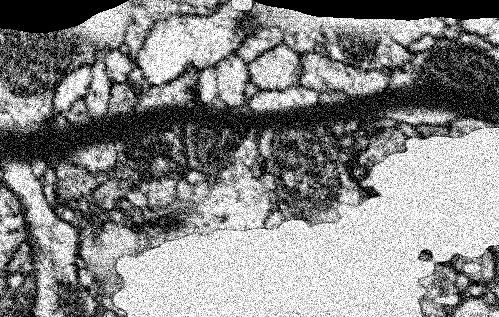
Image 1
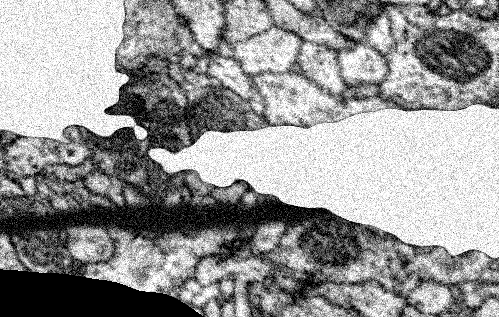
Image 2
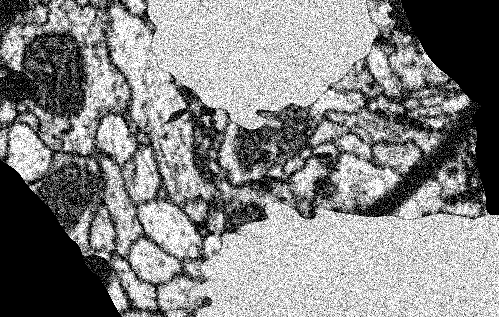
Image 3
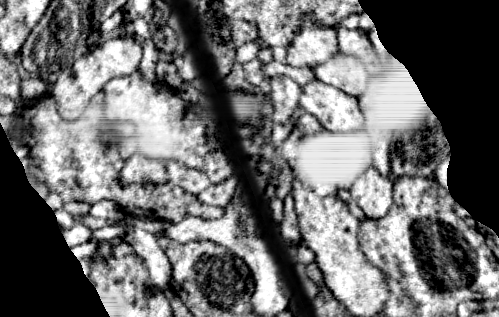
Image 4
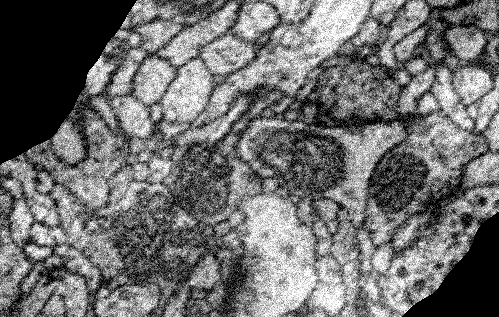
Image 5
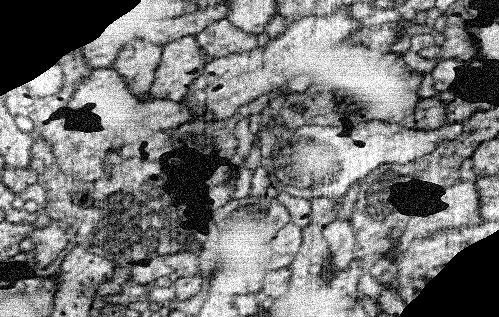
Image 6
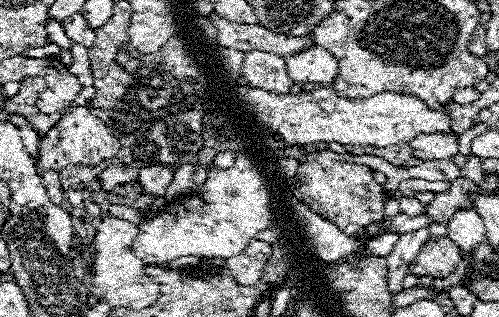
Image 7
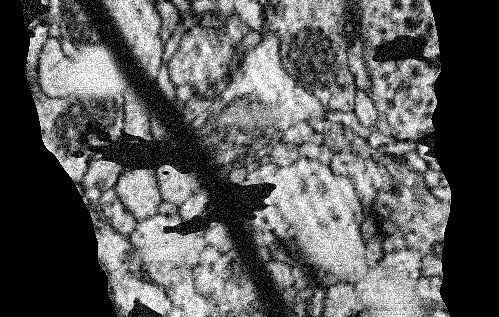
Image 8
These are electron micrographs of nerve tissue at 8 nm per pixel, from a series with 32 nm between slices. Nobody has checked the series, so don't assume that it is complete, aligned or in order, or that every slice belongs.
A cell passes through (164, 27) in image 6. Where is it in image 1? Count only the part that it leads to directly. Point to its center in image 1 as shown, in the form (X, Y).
(322, 74)

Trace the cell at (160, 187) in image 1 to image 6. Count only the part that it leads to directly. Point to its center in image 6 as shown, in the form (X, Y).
(187, 264)

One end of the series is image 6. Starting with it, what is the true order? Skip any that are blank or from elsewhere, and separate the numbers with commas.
6, 2, 4, 3, 7, 5, 8, 1

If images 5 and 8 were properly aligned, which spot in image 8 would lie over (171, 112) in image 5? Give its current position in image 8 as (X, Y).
(180, 196)

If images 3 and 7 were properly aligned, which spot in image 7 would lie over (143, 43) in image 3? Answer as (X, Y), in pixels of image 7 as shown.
(386, 130)

